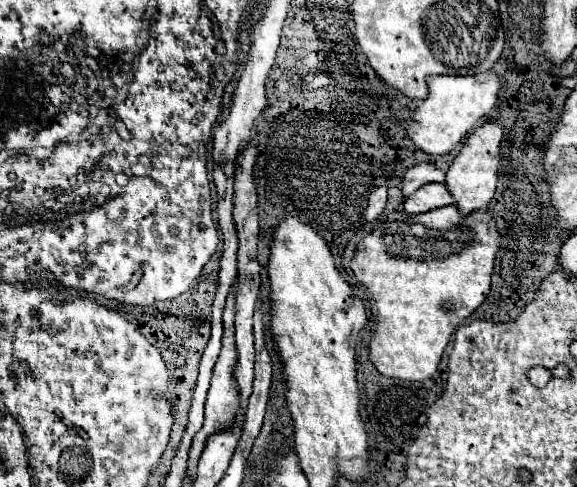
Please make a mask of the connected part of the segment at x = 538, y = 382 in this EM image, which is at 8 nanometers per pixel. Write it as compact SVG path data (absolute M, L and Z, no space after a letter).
M536 365L527 374L529 381L535 387L543 388L553 376L551 369Z

